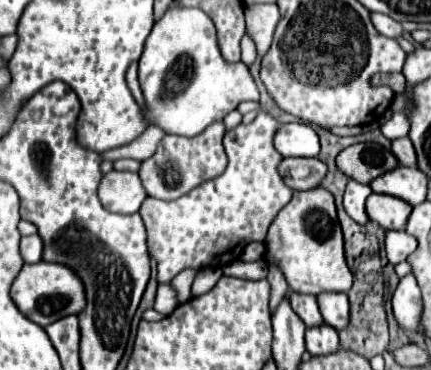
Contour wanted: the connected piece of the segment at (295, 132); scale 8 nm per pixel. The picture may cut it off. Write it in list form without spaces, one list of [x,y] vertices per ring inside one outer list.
[[[287,123],[275,135],[275,149],[283,157],[319,157],[319,135],[307,123]]]

